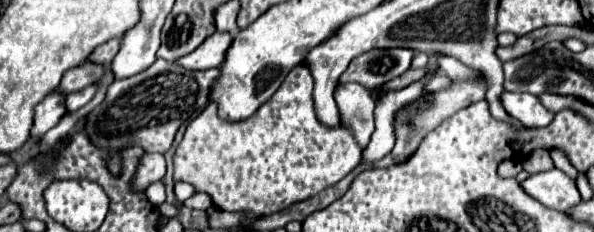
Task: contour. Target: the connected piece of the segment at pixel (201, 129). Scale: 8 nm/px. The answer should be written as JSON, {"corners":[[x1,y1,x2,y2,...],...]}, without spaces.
{"corners":[[300,64,290,70,276,94,248,120,224,122,216,114,216,104,208,104,204,112,188,124,182,142,174,152,174,180,192,184,196,192,208,192,220,210,246,210,256,216,282,211,290,204,308,200,332,186,334,176,345,177,360,163,362,149,344,126,328,128,318,122,312,104,312,88,312,74]]}

